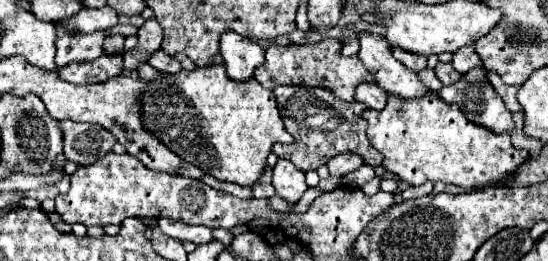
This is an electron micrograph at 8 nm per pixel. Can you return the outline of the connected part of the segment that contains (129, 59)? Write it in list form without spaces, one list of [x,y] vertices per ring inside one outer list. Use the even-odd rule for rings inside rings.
[[[150,17],[138,31],[138,45],[123,55],[123,65],[128,65],[128,70],[136,70],[140,63],[144,63],[162,43],[162,27],[160,23]]]

